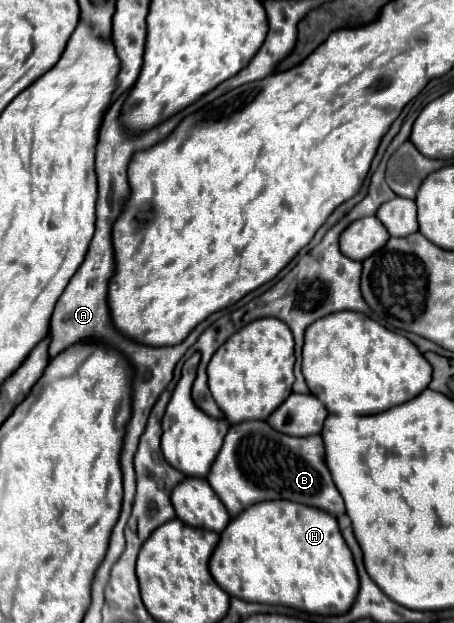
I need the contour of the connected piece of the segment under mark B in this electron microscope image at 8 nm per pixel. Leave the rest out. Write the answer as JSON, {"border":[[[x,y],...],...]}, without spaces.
{"border":[[[244,421],[232,425],[206,479],[226,505],[230,517],[236,517],[254,503],[270,499],[296,501],[322,509],[334,517],[346,513],[344,501],[324,463],[322,437],[290,437],[274,431],[266,421]]]}

